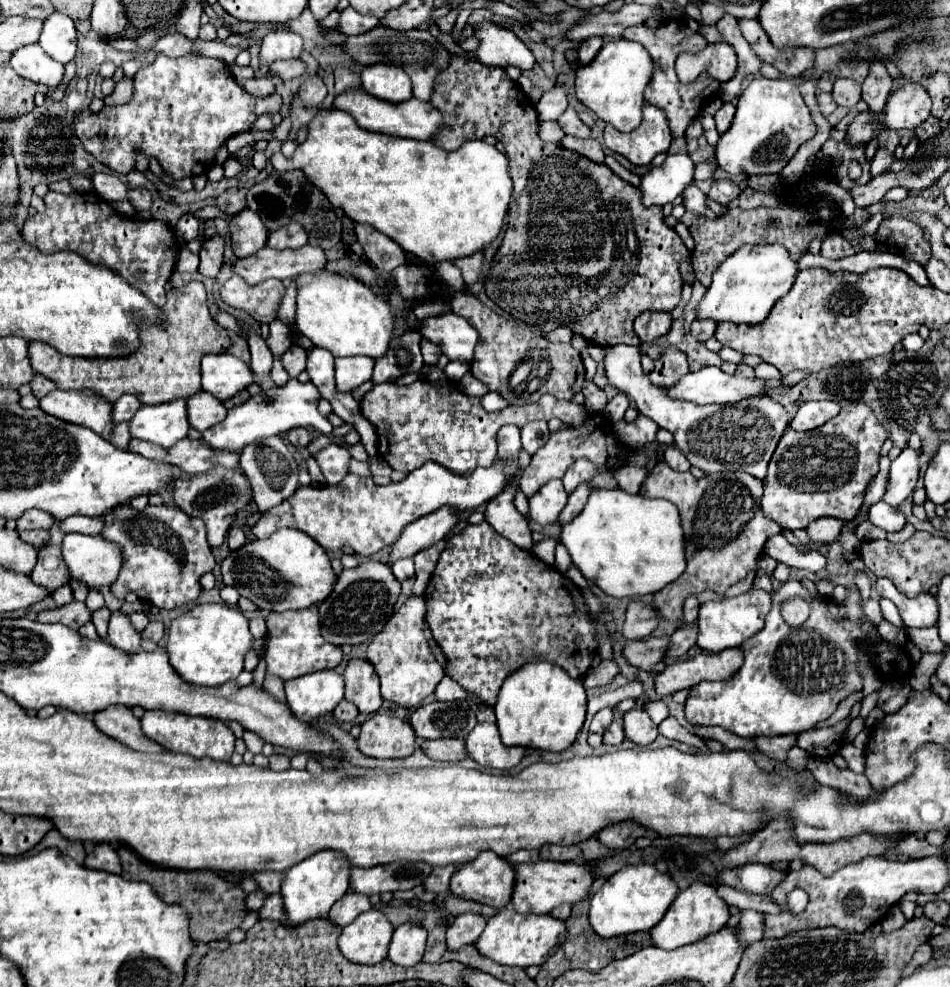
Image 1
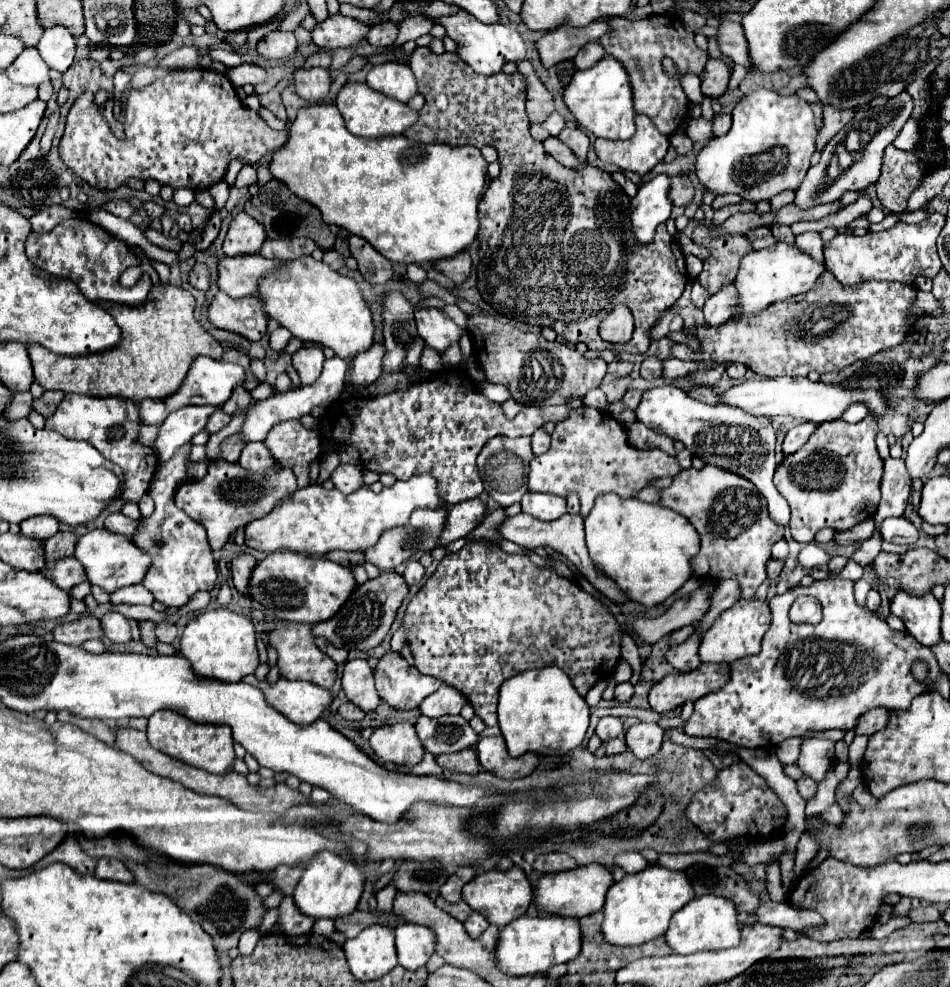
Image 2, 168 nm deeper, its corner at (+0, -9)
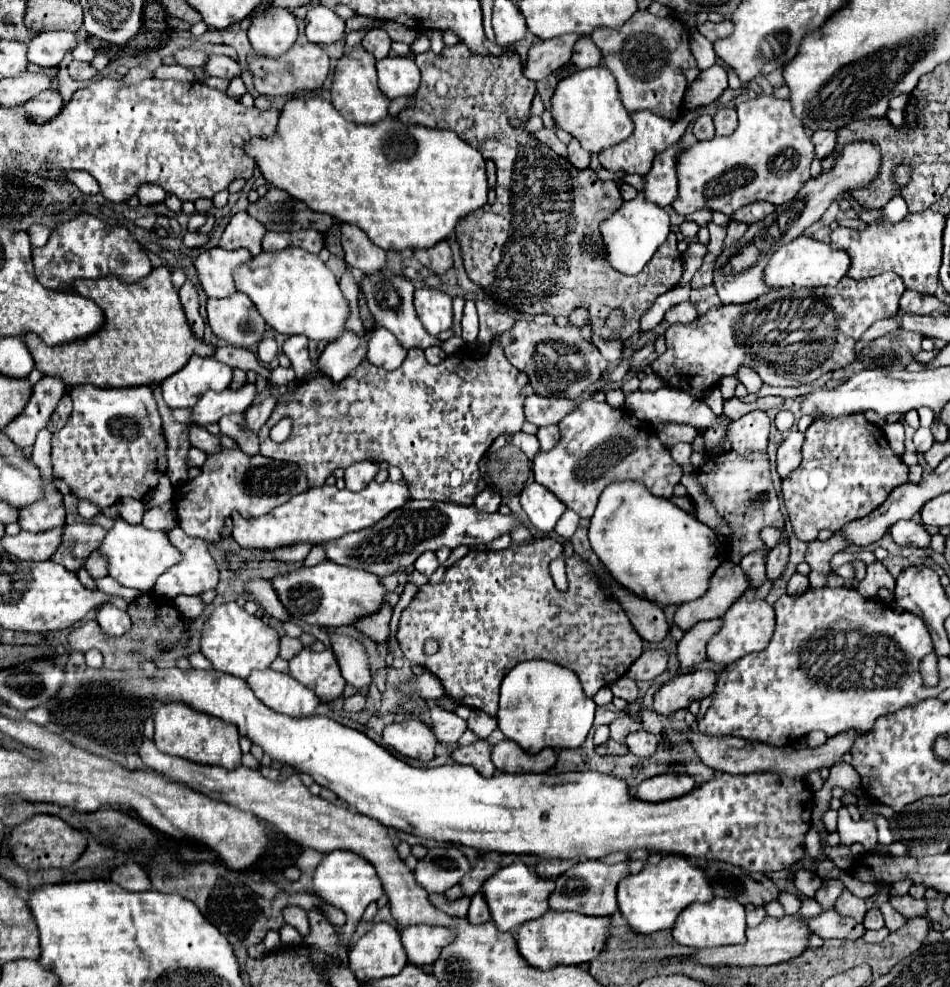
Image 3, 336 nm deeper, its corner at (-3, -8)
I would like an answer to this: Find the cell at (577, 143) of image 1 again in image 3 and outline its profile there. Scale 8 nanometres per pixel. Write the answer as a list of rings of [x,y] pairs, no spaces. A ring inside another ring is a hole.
[[[541,129],[539,133],[535,133],[535,137],[549,149],[553,149],[559,157],[567,157],[567,147],[557,139],[555,131],[553,129]]]

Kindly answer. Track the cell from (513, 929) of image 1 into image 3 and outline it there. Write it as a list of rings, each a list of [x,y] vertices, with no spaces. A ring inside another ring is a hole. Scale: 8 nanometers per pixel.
[[[547,911],[543,917],[525,921],[517,929],[517,947],[521,957],[535,969],[549,971],[557,965],[581,965],[599,955],[607,939],[607,917],[589,917],[573,911]]]

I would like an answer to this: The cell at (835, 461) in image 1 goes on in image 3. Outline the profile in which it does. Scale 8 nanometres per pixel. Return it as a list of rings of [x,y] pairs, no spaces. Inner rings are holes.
[[[861,413],[847,417],[843,415],[843,419],[831,419],[829,425],[825,421],[811,423],[811,427],[805,431],[801,465],[783,479],[783,501],[793,525],[793,533],[797,535],[799,541],[811,543],[817,539],[817,533],[821,529],[839,531],[845,523],[867,517],[889,497],[889,493],[897,485],[905,481],[907,481],[907,467],[889,449],[883,431],[877,425],[865,421]]]

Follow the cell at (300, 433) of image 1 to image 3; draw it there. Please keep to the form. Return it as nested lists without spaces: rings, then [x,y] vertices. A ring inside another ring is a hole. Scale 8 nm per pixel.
[[[493,343],[489,349],[489,355],[485,359],[471,359],[469,355],[461,355],[461,357],[447,357],[443,363],[439,365],[429,365],[425,361],[425,355],[421,349],[411,349],[405,357],[405,361],[401,363],[401,367],[397,367],[395,371],[383,371],[377,367],[371,367],[371,363],[363,361],[351,375],[347,375],[347,379],[343,379],[343,383],[331,383],[325,375],[319,375],[319,379],[315,379],[315,383],[301,383],[297,393],[291,397],[291,401],[287,405],[277,405],[271,413],[271,417],[267,419],[267,423],[261,427],[259,431],[259,443],[261,443],[261,455],[277,459],[277,461],[289,461],[289,463],[297,463],[301,467],[301,471],[307,475],[309,487],[321,487],[325,483],[325,479],[333,473],[333,469],[337,467],[349,467],[351,463],[357,461],[373,461],[373,463],[387,463],[387,465],[395,465],[401,469],[403,479],[407,481],[407,485],[411,487],[411,499],[431,499],[431,501],[451,501],[451,503],[459,503],[459,505],[471,505],[475,495],[485,489],[481,483],[481,475],[479,475],[479,459],[485,455],[487,447],[505,433],[519,433],[523,429],[525,423],[525,415],[523,415],[523,397],[521,397],[521,389],[527,385],[527,375],[523,375],[519,369],[515,369],[511,363],[507,363],[503,349],[499,347],[499,343]],[[283,417],[291,417],[293,419],[293,431],[289,435],[289,439],[285,443],[275,443],[269,437],[269,429]]]

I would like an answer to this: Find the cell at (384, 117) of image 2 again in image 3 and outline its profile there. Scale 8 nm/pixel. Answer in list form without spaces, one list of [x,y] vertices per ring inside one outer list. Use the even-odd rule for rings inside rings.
[[[353,49],[351,53],[343,55],[337,63],[333,85],[331,85],[331,101],[335,109],[349,121],[361,125],[375,125],[389,117],[389,99],[377,87],[377,71],[375,71],[375,57],[365,49]]]

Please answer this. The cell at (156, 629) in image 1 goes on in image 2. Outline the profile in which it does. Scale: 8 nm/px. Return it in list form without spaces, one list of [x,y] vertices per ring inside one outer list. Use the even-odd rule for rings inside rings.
[[[162,620],[162,622],[156,624],[156,636],[158,636],[160,642],[172,644],[172,642],[176,640],[176,634],[178,634],[176,624],[172,624],[172,622],[168,622],[168,620]]]

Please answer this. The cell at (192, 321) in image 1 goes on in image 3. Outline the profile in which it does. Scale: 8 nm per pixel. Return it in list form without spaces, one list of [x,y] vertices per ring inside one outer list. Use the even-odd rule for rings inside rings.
[[[167,267],[153,269],[151,279],[143,279],[143,283],[133,285],[119,283],[119,279],[75,283],[75,293],[89,297],[103,309],[107,323],[99,335],[57,347],[45,345],[35,333],[25,335],[25,343],[35,359],[35,367],[43,375],[61,379],[67,387],[87,383],[95,387],[137,387],[161,383],[183,369],[191,355],[215,355],[215,345],[197,339],[189,327]]]

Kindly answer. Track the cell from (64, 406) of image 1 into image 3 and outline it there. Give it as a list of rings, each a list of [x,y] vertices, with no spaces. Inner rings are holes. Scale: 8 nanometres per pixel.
[[[73,387],[73,413],[65,427],[53,433],[53,471],[63,475],[71,493],[101,509],[123,497],[143,499],[167,471],[167,441],[151,387],[97,389]]]

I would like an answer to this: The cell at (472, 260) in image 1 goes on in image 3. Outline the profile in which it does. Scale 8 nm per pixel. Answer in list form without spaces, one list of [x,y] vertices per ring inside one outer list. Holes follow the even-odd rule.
[[[447,241],[439,243],[439,247],[431,247],[431,251],[415,251],[415,257],[435,275],[445,275],[453,269],[453,253]]]

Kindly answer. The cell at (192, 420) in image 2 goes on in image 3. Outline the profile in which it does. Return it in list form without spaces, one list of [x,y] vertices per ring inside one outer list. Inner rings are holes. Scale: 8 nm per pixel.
[[[247,383],[243,389],[239,391],[223,391],[223,393],[215,393],[209,391],[207,395],[203,395],[199,399],[199,403],[191,409],[191,419],[189,425],[197,425],[197,427],[207,427],[211,423],[217,423],[223,415],[231,415],[231,413],[243,413],[251,401],[255,397],[255,385]]]

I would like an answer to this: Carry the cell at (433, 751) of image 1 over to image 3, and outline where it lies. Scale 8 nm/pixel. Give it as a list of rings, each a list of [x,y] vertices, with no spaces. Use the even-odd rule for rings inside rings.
[[[485,739],[457,747],[451,753],[451,759],[461,765],[473,765],[483,777],[491,777],[495,773],[495,765],[491,763],[491,745]]]

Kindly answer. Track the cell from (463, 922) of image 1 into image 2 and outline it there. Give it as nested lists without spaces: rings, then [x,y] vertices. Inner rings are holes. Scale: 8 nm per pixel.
[[[472,912],[468,916],[468,920],[464,922],[464,928],[466,932],[472,936],[472,938],[478,938],[486,928],[488,928],[488,920],[480,914],[480,912]]]

